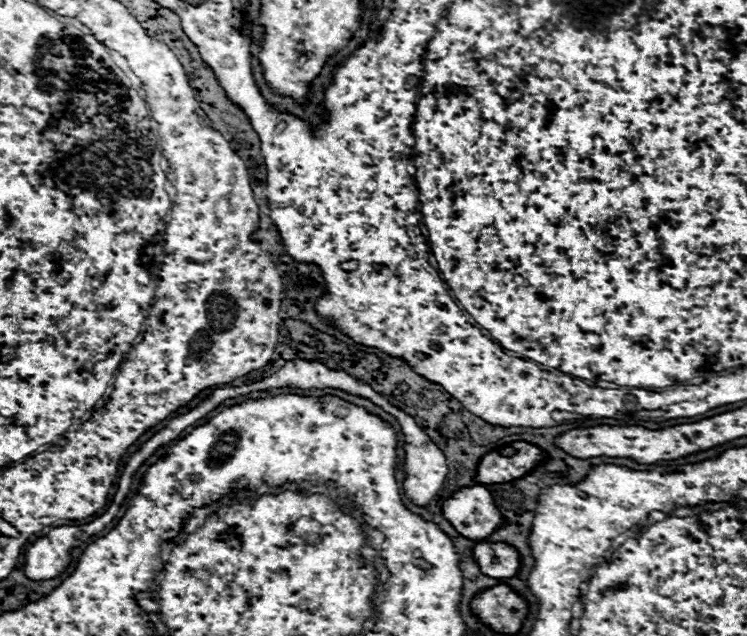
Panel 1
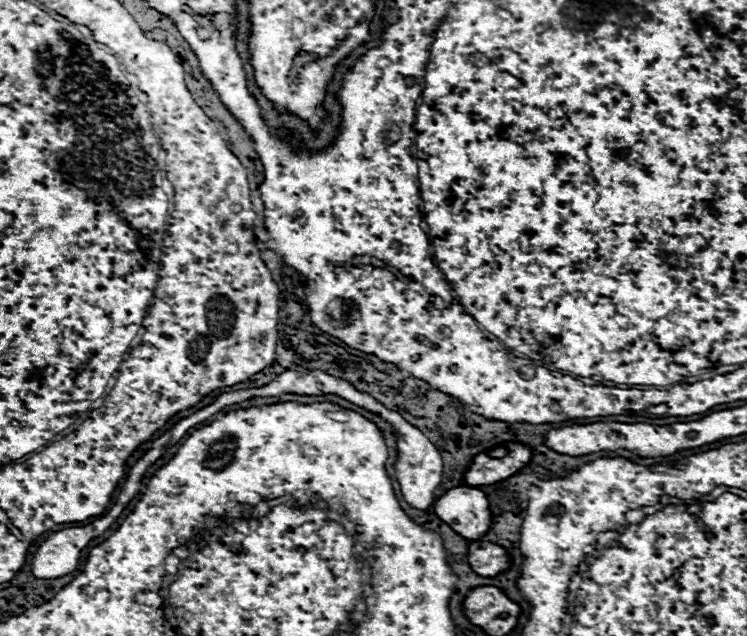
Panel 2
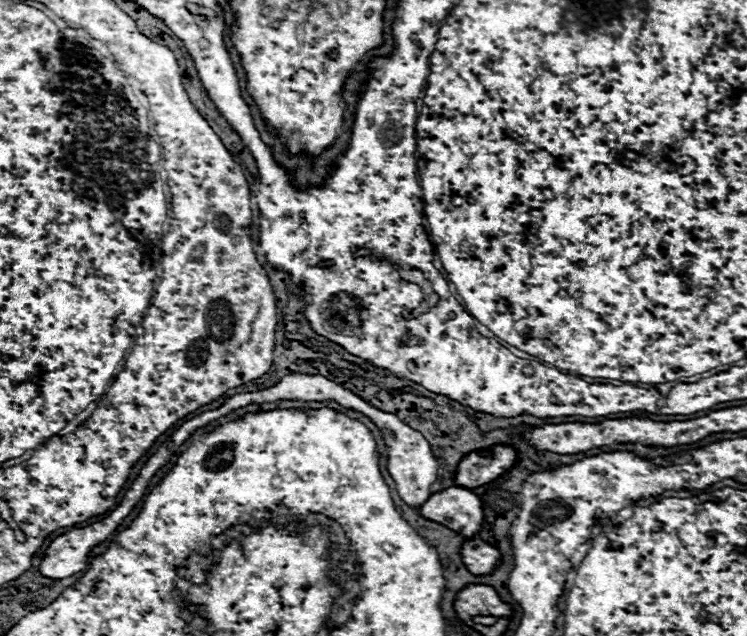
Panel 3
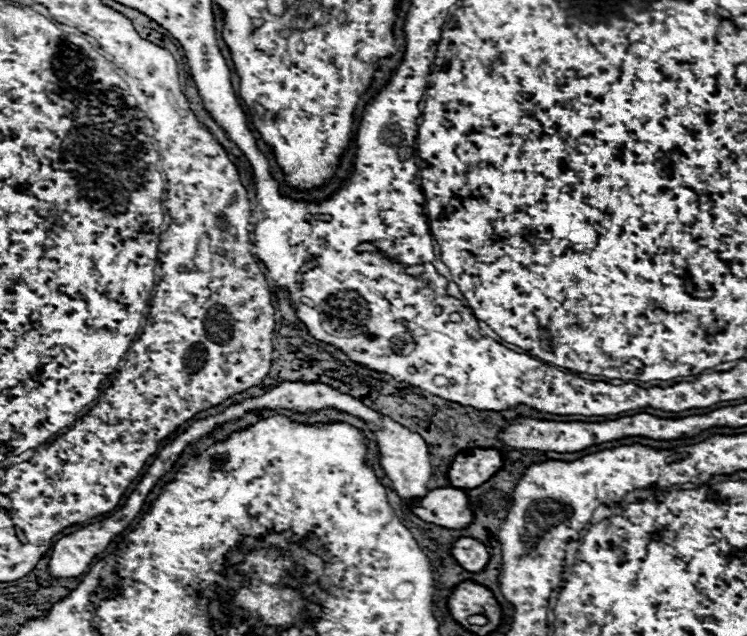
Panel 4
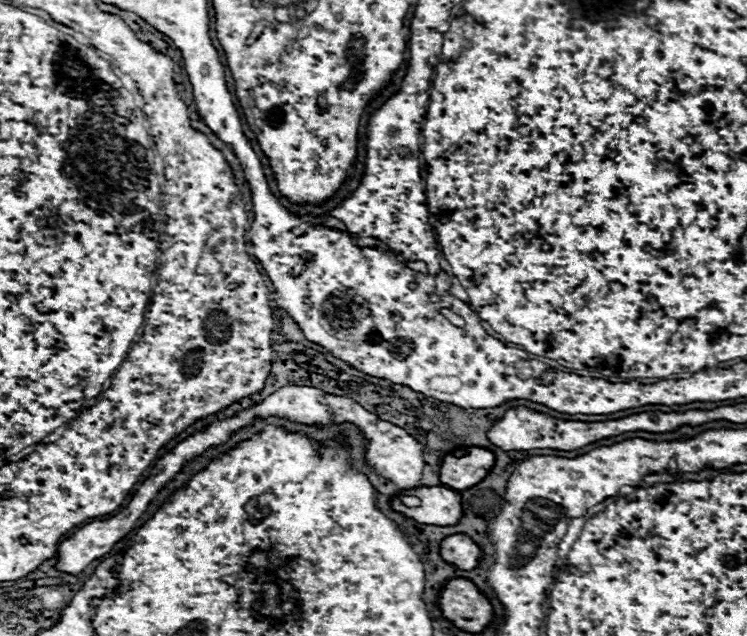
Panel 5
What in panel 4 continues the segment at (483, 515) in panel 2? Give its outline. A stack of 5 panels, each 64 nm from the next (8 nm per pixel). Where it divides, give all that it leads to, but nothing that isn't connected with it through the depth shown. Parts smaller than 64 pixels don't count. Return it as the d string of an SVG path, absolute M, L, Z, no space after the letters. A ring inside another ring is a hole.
M436 488L430 490L420 506L412 508L424 522L436 522L438 526L448 526L454 530L464 530L474 520L468 494L460 488Z

